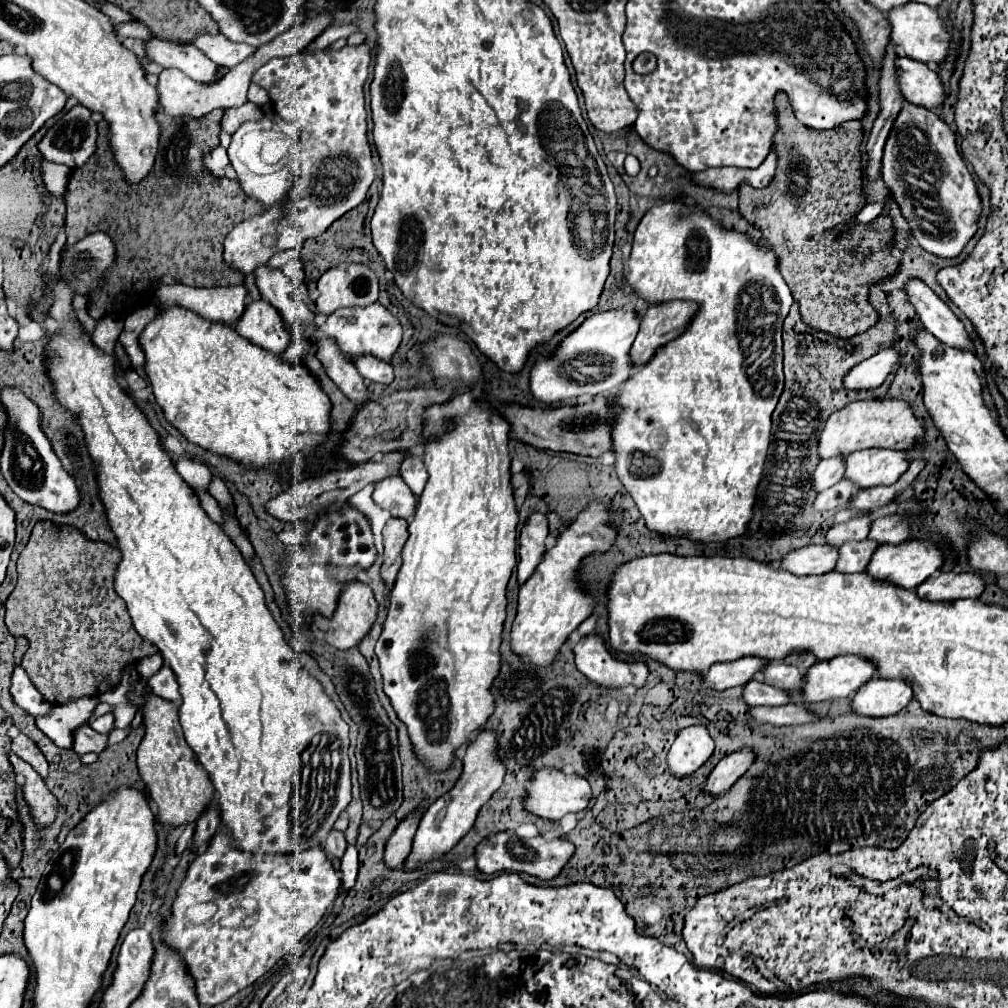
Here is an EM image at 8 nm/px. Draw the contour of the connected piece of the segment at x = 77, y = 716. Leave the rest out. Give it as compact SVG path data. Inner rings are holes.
M98 697L76 699L58 707L52 707L50 715L38 717L36 725L58 745L64 749L72 747L72 733L78 725L86 723L98 705Z

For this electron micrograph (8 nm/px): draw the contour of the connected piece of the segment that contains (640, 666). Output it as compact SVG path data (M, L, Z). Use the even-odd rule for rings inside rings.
M588 635L578 641L574 647L576 667L584 673L592 683L608 689L640 689L646 683L648 667L646 663L624 663L614 659L606 647L602 637Z

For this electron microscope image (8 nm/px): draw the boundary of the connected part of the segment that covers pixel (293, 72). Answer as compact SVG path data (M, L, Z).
M356 45L356 47L344 47L340 51L316 51L312 55L298 53L294 57L274 57L266 65L262 65L258 71L254 71L252 83L264 87L270 93L274 111L282 119L296 123L306 133L308 143L312 143L312 153L308 159L304 159L296 185L290 191L286 217L282 217L280 211L268 209L264 215L238 223L226 235L224 259L230 267L250 273L256 267L264 265L278 251L292 249L292 247L300 249L306 239L320 235L332 221L344 215L344 207L346 211L350 211L364 201L366 191L370 183L374 181L374 163L372 163L372 151L366 137L368 129L366 129L366 111L364 111L364 83L368 79L368 65L370 65L370 49L366 45Z

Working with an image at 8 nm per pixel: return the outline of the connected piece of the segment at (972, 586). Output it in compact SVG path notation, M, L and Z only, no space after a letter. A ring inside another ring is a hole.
M940 573L938 577L926 579L916 587L920 599L926 601L956 601L968 597L980 597L984 581L978 573Z

